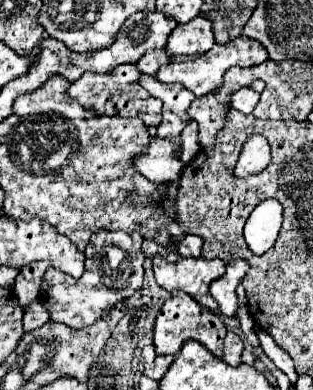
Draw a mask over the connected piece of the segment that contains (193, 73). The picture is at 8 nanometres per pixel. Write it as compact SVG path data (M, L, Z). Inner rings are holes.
M238 36L238 38L230 40L228 44L214 44L210 52L198 56L196 60L164 64L164 68L160 68L160 72L156 72L156 80L164 82L164 84L180 82L194 96L204 96L204 94L208 94L210 90L214 90L214 88L218 88L222 84L222 74L230 66L258 66L264 60L268 60L268 52L264 52L264 46L260 42L256 42L252 38L246 38L246 36Z

